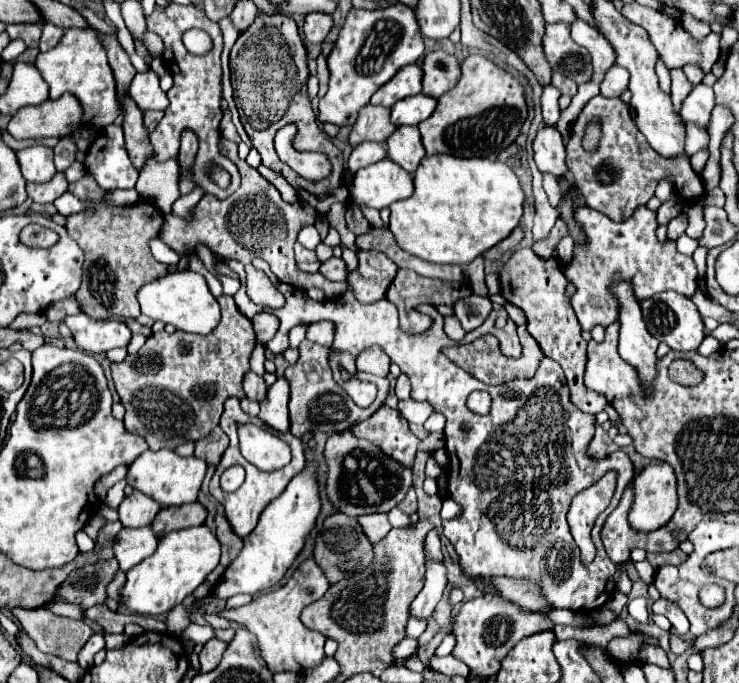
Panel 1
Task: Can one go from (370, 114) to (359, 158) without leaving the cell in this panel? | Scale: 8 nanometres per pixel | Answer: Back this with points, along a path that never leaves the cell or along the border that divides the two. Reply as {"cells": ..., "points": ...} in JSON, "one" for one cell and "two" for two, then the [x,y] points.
{"cells":"two","points":[[353,148],[367,141],[386,144]]}

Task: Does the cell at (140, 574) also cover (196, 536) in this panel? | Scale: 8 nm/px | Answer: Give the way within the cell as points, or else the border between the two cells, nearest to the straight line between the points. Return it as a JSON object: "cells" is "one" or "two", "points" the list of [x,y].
{"cells":"one","points":[[164,553]]}

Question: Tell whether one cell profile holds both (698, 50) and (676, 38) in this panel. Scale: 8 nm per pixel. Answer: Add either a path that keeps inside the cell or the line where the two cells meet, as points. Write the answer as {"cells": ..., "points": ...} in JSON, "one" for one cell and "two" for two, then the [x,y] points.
{"cells":"one","points":[[687,45]]}

